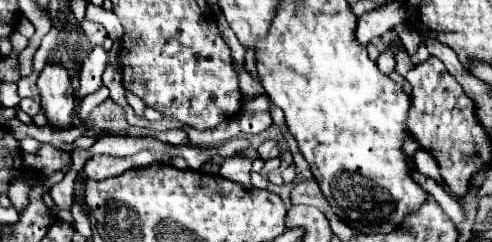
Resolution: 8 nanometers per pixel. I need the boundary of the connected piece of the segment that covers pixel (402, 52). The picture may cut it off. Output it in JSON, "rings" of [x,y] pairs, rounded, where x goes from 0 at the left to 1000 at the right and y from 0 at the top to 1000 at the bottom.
{"rings":[[[801,157],[801,165],[797,165],[793,198],[801,207],[801,248],[805,248],[805,281],[801,281],[801,289],[805,289],[813,314],[825,314],[825,306],[829,306],[829,289],[837,289],[846,264],[833,248],[833,231],[829,231],[829,215],[825,215],[821,182],[817,182],[809,157]]]}

